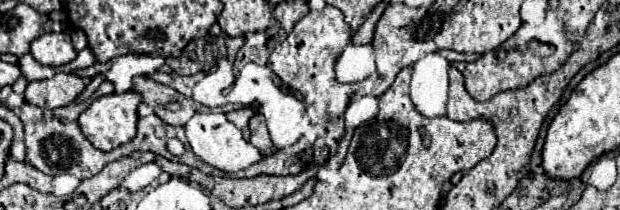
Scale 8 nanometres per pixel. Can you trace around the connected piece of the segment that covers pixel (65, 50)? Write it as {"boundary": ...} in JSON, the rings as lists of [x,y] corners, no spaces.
{"boundary":[[[43,33],[31,41],[31,55],[43,67],[61,67],[77,57],[67,33]]]}

